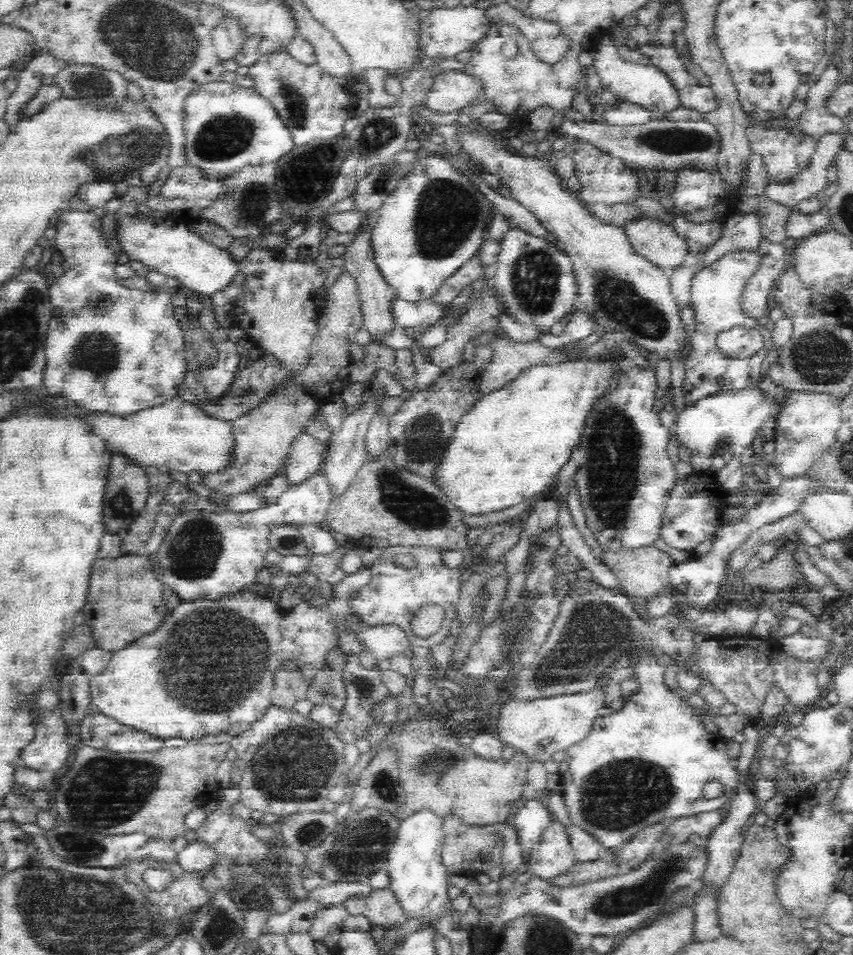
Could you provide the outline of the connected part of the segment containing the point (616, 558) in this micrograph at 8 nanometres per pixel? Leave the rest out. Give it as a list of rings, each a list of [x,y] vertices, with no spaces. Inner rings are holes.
[[[658,545],[618,549],[617,551],[605,550],[600,558],[602,558],[600,562],[616,575],[622,592],[630,598],[647,602],[653,596],[670,591],[669,570],[674,562],[668,553],[662,551]]]

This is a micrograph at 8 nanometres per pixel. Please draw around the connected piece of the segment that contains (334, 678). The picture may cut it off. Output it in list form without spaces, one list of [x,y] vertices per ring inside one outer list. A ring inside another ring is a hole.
[[[324,662],[310,682],[306,692],[306,699],[313,705],[328,705],[339,711],[347,698],[345,683],[341,674],[332,670],[327,662]]]

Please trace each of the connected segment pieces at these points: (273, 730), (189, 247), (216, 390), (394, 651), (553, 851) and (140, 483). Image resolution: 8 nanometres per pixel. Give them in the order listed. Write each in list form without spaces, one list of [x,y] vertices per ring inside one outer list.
[[[272,703],[262,715],[233,737],[229,746],[236,751],[237,759],[243,760],[246,765],[238,786],[241,790],[238,801],[250,810],[272,813],[278,817],[288,817],[302,811],[317,811],[318,808],[322,810],[327,803],[326,796],[339,780],[344,761],[343,744],[336,731],[324,728],[296,710],[276,707]]]
[[[118,214],[115,236],[120,246],[120,255],[127,255],[129,260],[136,260],[151,270],[178,280],[184,289],[198,295],[212,297],[228,288],[230,282],[241,274],[242,263],[234,260],[228,249],[208,242],[207,238],[199,236],[196,231],[190,232],[186,225],[175,223],[174,219],[154,222],[148,217]]]
[[[210,308],[200,312],[202,328],[212,333],[212,341],[217,346],[217,361],[213,367],[202,369],[195,375],[185,374],[184,380],[176,387],[175,394],[186,402],[218,399],[232,384],[238,372],[240,355],[236,343],[228,339],[228,331],[222,330],[216,322]]]
[[[398,626],[368,627],[358,635],[358,640],[362,644],[359,660],[363,668],[374,669],[380,660],[409,653],[410,642]]]
[[[553,818],[540,842],[529,850],[525,869],[539,879],[550,881],[566,874],[574,863],[568,835],[564,832],[563,826]]]
[[[113,455],[109,466],[106,488],[103,496],[102,520],[105,532],[112,534],[123,534],[144,508],[149,495],[149,477],[147,471],[136,466],[122,455]]]

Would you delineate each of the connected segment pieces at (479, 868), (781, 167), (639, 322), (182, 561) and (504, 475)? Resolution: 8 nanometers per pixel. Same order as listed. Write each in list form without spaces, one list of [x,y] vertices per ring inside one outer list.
[[[456,813],[443,816],[443,841],[440,847],[441,863],[445,866],[449,876],[470,876],[475,878],[480,874],[488,874],[501,862],[501,848],[503,845],[504,828],[507,822],[485,825],[472,825],[464,822]]]
[[[750,124],[747,129],[747,138],[750,151],[760,154],[770,182],[782,185],[794,183],[797,177],[810,167],[810,162],[819,144],[819,139],[807,136],[799,130],[789,130],[789,128],[782,128],[782,130],[764,129],[754,124]]]
[[[456,126],[456,140],[464,150],[461,157],[468,156],[468,162],[472,160],[476,162],[476,166],[480,166],[480,170],[484,170],[484,173],[496,176],[511,193],[511,199],[520,207],[525,207],[556,237],[562,252],[572,262],[572,271],[578,283],[578,300],[572,314],[591,316],[597,326],[620,332],[643,352],[656,353],[660,360],[672,362],[680,360],[680,354],[686,348],[686,325],[682,322],[679,315],[680,308],[671,295],[670,278],[646,257],[638,255],[627,239],[623,227],[597,220],[580,202],[576,194],[566,192],[565,181],[554,174],[556,170],[552,170],[550,166],[552,160],[548,157],[512,156],[502,144],[498,144],[498,140],[492,134],[462,130],[462,126]]]
[[[321,472],[312,478],[290,486],[277,499],[276,503],[269,503],[258,510],[248,512],[213,512],[212,510],[184,511],[172,519],[169,531],[166,532],[160,543],[158,552],[152,557],[160,579],[163,584],[168,584],[170,590],[180,598],[181,602],[196,602],[196,600],[222,600],[228,596],[241,595],[250,590],[257,583],[257,576],[261,570],[267,568],[264,556],[270,550],[270,532],[277,526],[300,526],[311,524],[321,526],[330,506],[333,496],[330,492],[328,481]]]
[[[620,354],[620,360],[618,362],[588,362],[585,358],[576,358],[576,360],[570,360],[570,362],[564,362],[564,364],[539,364],[531,366],[526,370],[523,370],[514,380],[506,383],[502,388],[495,389],[492,392],[483,394],[475,403],[474,406],[467,412],[465,416],[462,416],[462,420],[456,424],[454,432],[450,435],[446,448],[443,448],[440,455],[440,462],[435,466],[430,480],[439,488],[440,491],[446,495],[447,501],[454,506],[454,508],[462,514],[470,516],[480,516],[482,514],[488,514],[490,512],[500,512],[506,508],[513,507],[515,504],[522,504],[522,502],[530,502],[534,495],[546,493],[553,487],[560,468],[568,462],[570,458],[570,452],[577,448],[579,440],[586,424],[586,418],[590,414],[591,406],[595,403],[595,400],[602,396],[604,393],[613,389],[614,382],[611,376],[618,370],[624,369],[622,367],[622,360],[624,355]]]

